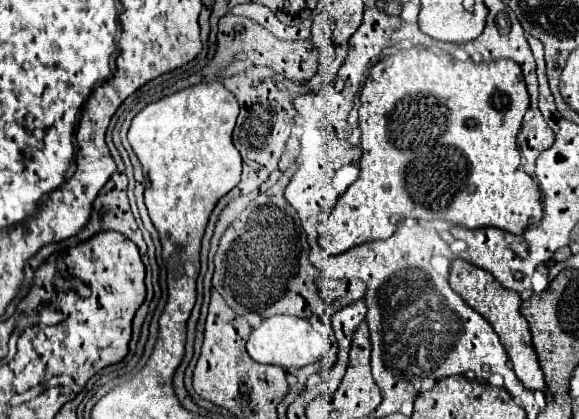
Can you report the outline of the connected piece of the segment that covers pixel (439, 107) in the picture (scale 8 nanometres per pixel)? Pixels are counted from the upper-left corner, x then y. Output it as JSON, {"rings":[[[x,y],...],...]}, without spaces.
{"rings":[[[396,49],[394,53],[384,55],[370,71],[368,79],[364,83],[364,89],[360,91],[360,131],[362,131],[362,159],[360,159],[360,177],[356,183],[352,183],[336,201],[328,221],[324,223],[324,231],[320,235],[320,245],[328,255],[338,255],[344,253],[356,245],[370,243],[370,241],[380,241],[388,239],[394,231],[396,225],[392,225],[392,217],[396,215],[398,219],[444,219],[454,225],[462,225],[468,229],[480,229],[480,227],[498,227],[502,231],[508,231],[512,235],[522,235],[524,229],[530,225],[530,219],[538,223],[542,219],[542,191],[538,189],[536,181],[524,171],[522,167],[522,157],[520,149],[516,145],[516,135],[522,125],[522,117],[528,111],[528,91],[524,83],[524,75],[520,65],[512,59],[498,59],[492,63],[474,63],[472,59],[468,61],[458,61],[456,57],[448,53],[434,53],[428,49]]]}

